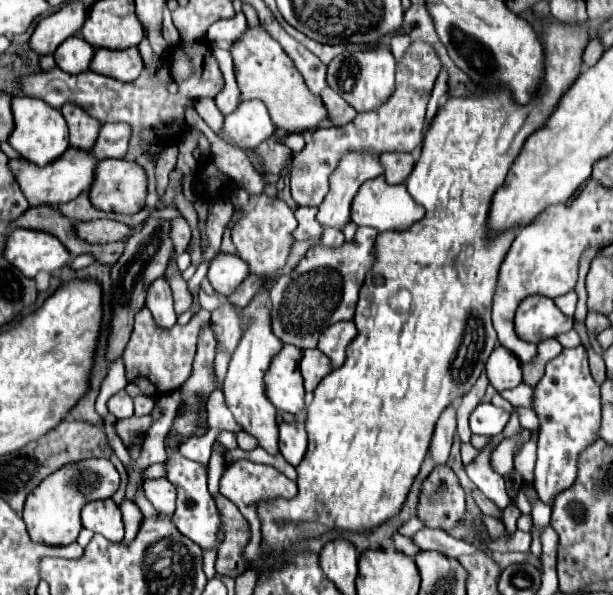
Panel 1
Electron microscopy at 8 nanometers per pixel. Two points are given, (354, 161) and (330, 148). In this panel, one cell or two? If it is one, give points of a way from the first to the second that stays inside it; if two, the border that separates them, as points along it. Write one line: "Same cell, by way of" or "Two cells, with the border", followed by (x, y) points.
Two cells, with the border (318, 208), (324, 197), (328, 194), (329, 176), (336, 169), (341, 156), (350, 151), (361, 150), (366, 150), (379, 156)

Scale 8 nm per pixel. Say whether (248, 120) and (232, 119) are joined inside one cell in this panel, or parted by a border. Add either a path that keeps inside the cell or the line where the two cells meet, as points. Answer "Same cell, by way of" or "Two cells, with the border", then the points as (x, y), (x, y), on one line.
Same cell, by way of (240, 121)

